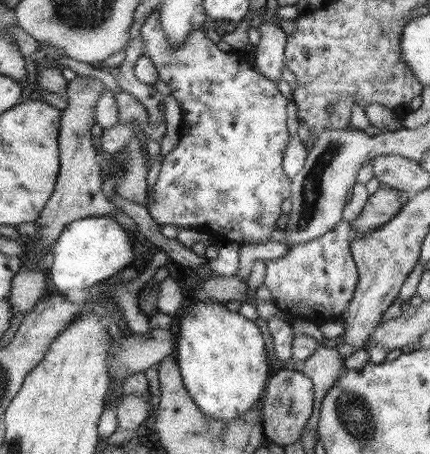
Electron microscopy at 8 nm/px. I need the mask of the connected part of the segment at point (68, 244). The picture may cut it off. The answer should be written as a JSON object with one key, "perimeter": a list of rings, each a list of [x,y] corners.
{"perimeter":[[[111,215],[87,217],[67,225],[52,249],[54,261],[48,271],[48,278],[58,295],[67,296],[69,290],[87,292],[91,286],[121,273],[135,256],[129,239],[127,232],[111,219]]]}

